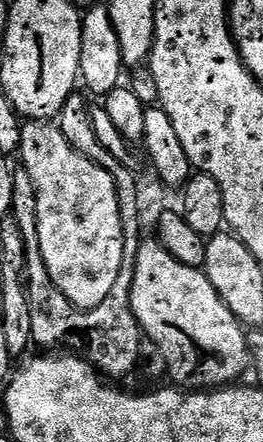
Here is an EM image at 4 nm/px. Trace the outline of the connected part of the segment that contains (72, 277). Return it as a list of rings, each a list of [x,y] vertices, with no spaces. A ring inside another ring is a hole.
[[[28,120],[21,125],[21,144],[18,158],[24,161],[21,162],[23,169],[28,170],[34,180],[38,244],[42,252],[42,260],[46,264],[46,272],[50,272],[50,280],[54,280],[54,288],[58,288],[58,292],[62,292],[62,296],[66,296],[66,300],[70,300],[70,304],[74,304],[80,310],[98,308],[98,304],[102,304],[102,300],[106,300],[106,296],[110,296],[110,288],[114,288],[114,284],[118,284],[118,276],[122,268],[122,256],[124,255],[122,216],[120,215],[119,196],[116,192],[114,176],[106,168],[102,168],[94,160],[87,158],[82,151],[74,149],[70,140],[66,140],[66,136],[60,131],[59,125],[48,120]]]

